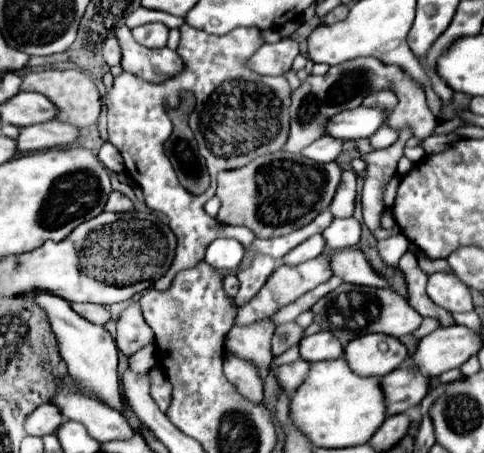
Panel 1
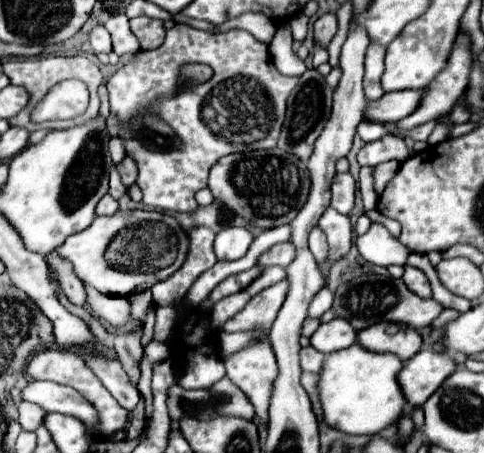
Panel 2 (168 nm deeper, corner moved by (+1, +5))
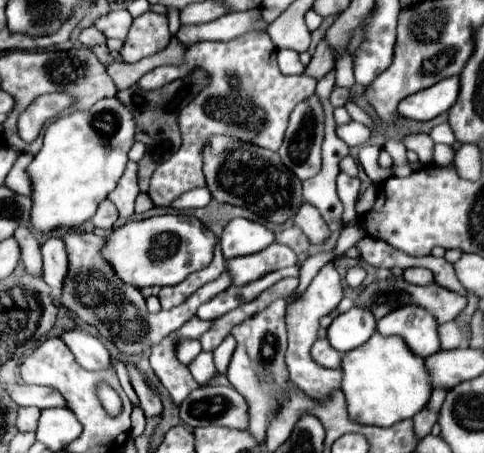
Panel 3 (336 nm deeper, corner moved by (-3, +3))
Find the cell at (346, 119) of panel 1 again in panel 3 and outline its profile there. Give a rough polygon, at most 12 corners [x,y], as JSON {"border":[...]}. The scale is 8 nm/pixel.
{"border":[[448,77],[398,103],[398,115],[430,121],[458,97],[458,77]]}

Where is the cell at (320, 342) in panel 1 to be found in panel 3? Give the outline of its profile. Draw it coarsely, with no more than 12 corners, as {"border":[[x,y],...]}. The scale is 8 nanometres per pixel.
{"border":[[352,307],[328,327],[340,353],[364,345],[376,331],[368,309]]}

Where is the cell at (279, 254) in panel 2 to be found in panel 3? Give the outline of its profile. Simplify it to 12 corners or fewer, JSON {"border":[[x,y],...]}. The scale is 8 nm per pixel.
{"border":[[272,243],[254,255],[228,259],[232,285],[296,265],[296,253]]}

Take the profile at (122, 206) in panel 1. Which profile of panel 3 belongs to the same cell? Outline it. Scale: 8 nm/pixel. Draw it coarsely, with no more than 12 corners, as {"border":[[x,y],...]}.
{"border":[[104,199],[92,223],[110,231],[118,221],[118,209]]}

